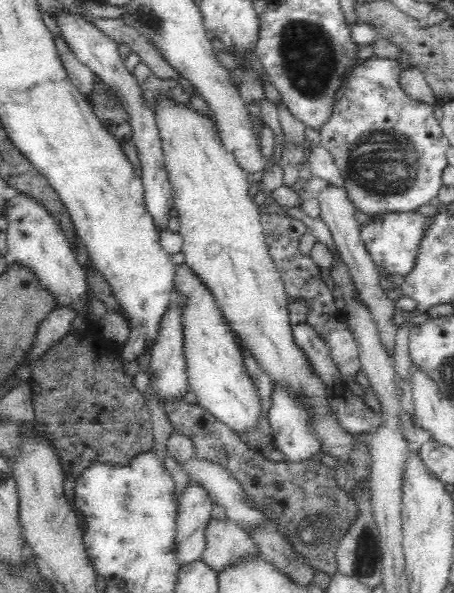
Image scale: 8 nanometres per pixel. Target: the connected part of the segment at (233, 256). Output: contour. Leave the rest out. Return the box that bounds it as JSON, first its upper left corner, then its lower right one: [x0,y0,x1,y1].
[151,94,372,493]

